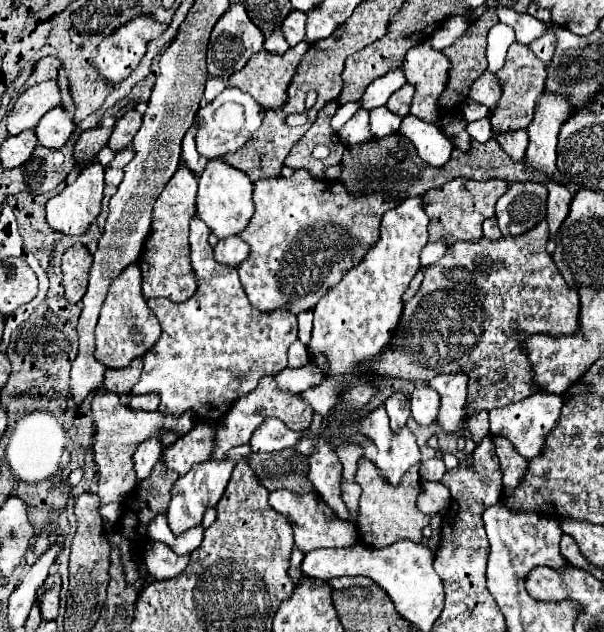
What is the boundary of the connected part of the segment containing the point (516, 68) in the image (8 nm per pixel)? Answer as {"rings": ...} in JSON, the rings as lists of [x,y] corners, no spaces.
{"rings":[[[512,43],[512,47],[508,49],[508,55],[506,55],[506,63],[496,73],[496,77],[498,77],[502,95],[500,95],[500,101],[498,101],[496,111],[492,111],[488,115],[490,117],[490,123],[492,123],[492,131],[496,135],[500,135],[500,133],[514,133],[518,129],[526,129],[528,123],[532,121],[536,99],[544,91],[546,65],[540,59],[536,59],[536,55],[532,55],[532,51],[526,45]]]}

